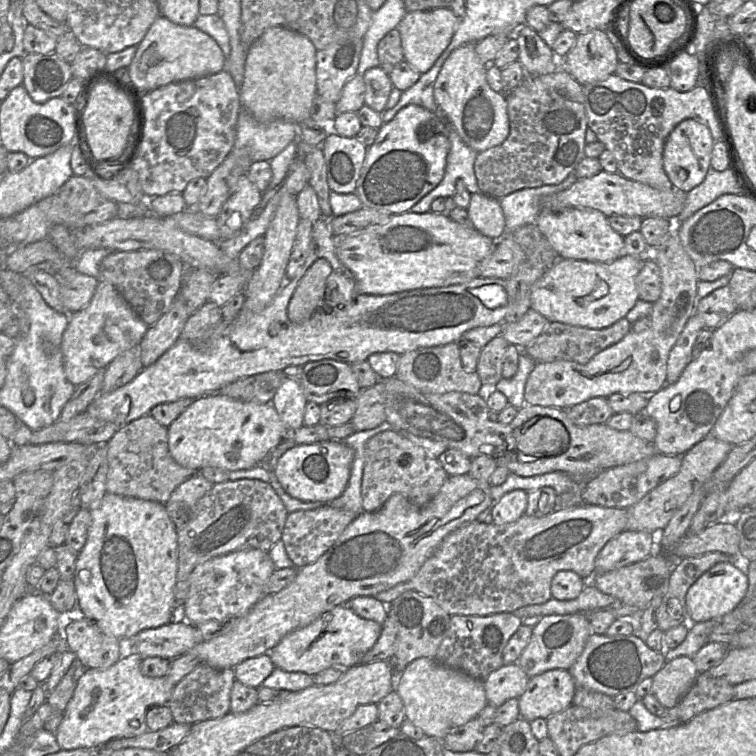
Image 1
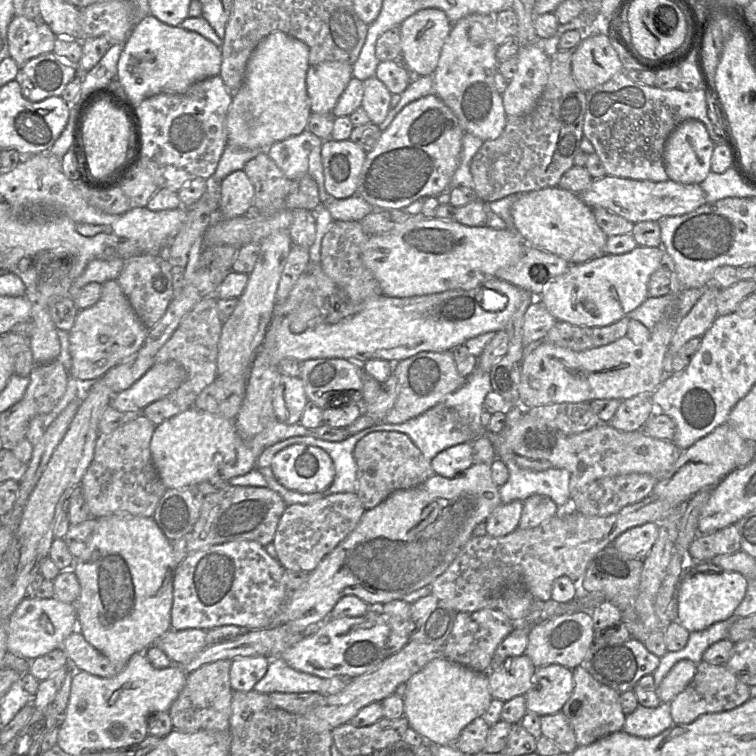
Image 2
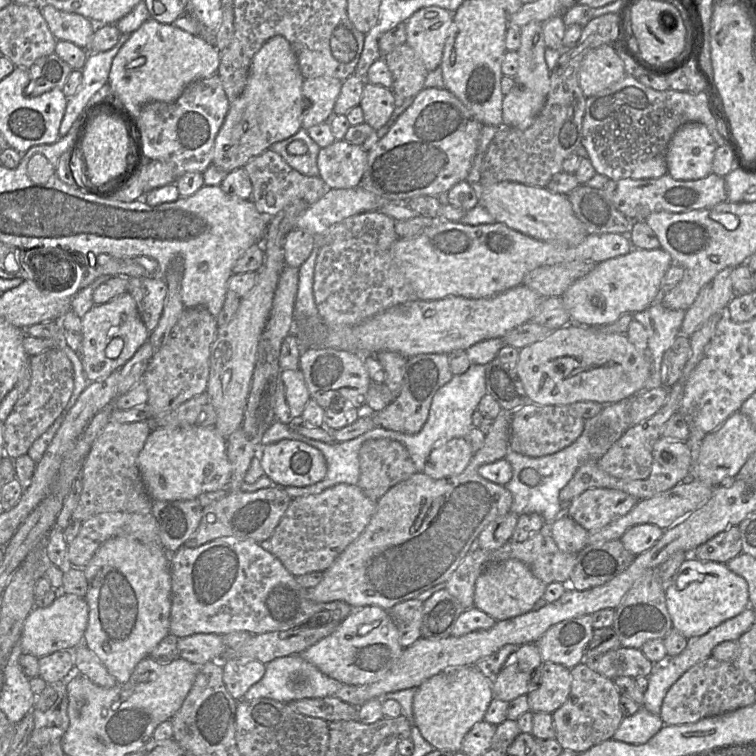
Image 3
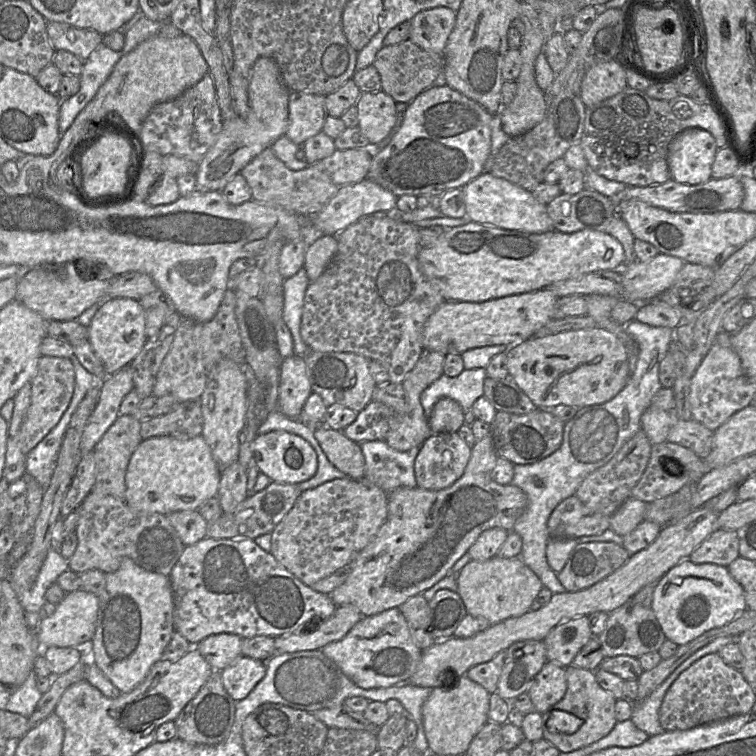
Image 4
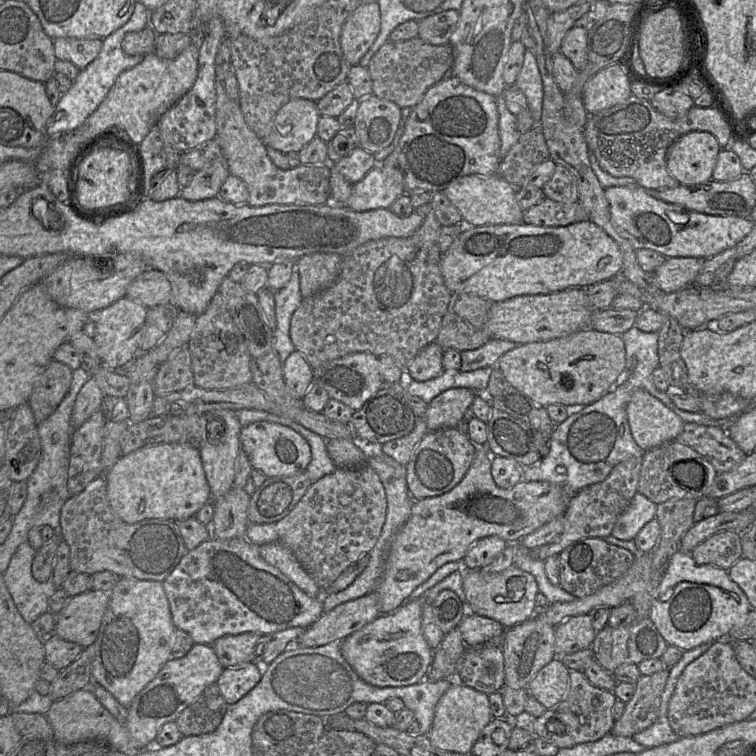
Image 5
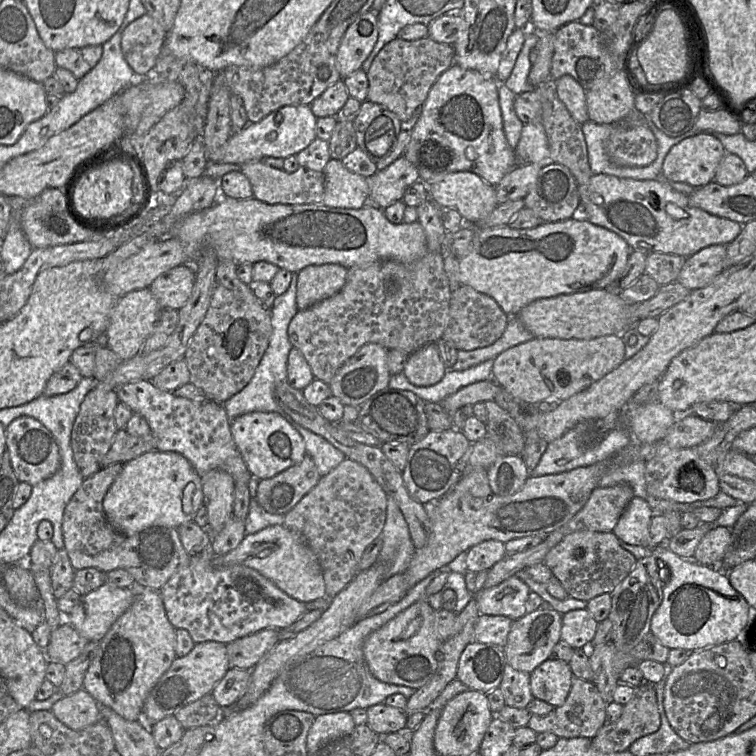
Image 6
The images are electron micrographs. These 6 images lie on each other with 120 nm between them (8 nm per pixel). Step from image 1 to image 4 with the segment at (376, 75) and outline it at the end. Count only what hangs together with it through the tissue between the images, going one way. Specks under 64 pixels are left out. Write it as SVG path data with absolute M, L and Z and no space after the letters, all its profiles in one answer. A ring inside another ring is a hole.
M380 90L361 93L356 102L358 127L371 146L379 144L392 131L397 120L396 101Z

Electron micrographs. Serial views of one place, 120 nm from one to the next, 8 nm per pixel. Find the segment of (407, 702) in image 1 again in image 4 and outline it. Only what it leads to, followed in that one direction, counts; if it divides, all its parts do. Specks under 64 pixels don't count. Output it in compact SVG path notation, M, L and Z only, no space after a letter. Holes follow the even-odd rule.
M449 671L449 673L452 675L452 678L456 681L452 683L451 685L448 685L451 682L447 680L443 680L444 686L442 686L441 688L440 687L432 688L432 692L430 696L428 697L428 699L425 701L425 703L422 706L424 732L427 738L430 752L434 754L438 754L438 755L459 755L459 754L466 753L472 739L479 732L479 730L489 721L488 712L489 712L489 707L490 707L490 693L480 684L470 680L466 674L462 675L461 677L454 678L453 672Z

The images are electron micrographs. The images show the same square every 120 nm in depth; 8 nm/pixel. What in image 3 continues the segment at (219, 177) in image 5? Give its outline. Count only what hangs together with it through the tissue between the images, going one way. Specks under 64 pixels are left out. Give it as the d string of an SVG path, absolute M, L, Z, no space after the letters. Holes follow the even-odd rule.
M277 35L266 41L254 55L242 94L232 103L213 146L212 165L229 173L244 167L279 141L302 128L302 85L297 57L286 38Z

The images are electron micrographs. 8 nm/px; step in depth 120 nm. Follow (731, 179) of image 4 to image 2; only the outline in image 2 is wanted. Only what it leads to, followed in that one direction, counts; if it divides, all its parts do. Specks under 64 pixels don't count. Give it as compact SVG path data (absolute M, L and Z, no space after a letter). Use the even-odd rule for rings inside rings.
M610 175L594 179L590 186L578 195L588 206L603 207L634 224L641 221L658 222L662 217L687 214L707 203L699 184L682 184L671 179L653 182Z

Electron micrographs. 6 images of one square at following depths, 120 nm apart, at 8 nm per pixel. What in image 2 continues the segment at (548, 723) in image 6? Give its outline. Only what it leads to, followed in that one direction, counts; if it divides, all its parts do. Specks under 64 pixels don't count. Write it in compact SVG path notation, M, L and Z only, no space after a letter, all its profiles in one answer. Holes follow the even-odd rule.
M582 666L573 671L574 688L561 712L572 727L578 747L588 746L599 739L622 730L626 715L615 690L598 682Z

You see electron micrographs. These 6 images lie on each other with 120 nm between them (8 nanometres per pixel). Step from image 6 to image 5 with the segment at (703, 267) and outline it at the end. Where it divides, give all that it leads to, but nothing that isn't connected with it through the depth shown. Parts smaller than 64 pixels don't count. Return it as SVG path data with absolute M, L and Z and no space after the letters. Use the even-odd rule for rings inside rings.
M670 257L653 273L655 285L666 293L695 284L705 259Z

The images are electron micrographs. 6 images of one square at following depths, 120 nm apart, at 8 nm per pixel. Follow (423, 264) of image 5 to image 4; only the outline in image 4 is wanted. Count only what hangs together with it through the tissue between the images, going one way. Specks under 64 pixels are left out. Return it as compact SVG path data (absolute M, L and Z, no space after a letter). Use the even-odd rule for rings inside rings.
M378 212L361 218L336 235L331 236L335 237L338 250L324 272L315 281L309 282L307 286L300 325L301 338L312 352L349 352L361 355L368 360L378 361L387 370L390 383L402 384L406 375L414 368L424 352L423 330L428 318L445 302L440 292L426 280L420 271L418 262L418 254L421 249L419 228L412 223L398 219L392 213Z

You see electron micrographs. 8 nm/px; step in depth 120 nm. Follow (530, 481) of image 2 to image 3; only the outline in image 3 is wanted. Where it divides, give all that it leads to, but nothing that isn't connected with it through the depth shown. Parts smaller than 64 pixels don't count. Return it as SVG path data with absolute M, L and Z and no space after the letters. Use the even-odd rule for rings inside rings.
M625 398L616 403L604 405L603 409L594 417L585 420L582 434L568 447L541 457L529 457L508 449L505 459L512 467L512 478L505 485L513 496L510 511L520 516L522 514L537 513L542 516L544 524L549 527L562 513L559 493L571 480L577 469L590 459L599 459L611 446L629 429L629 408L632 398ZM524 469L534 469L540 475L540 482L530 487L520 480L520 473Z

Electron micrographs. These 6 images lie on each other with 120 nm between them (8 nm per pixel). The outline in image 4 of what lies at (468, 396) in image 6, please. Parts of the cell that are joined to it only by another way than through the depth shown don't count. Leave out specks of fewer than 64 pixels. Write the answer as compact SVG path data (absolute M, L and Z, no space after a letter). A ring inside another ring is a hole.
M451 398L438 400L429 417L428 424L432 434L457 432L465 423L465 412L458 402Z

